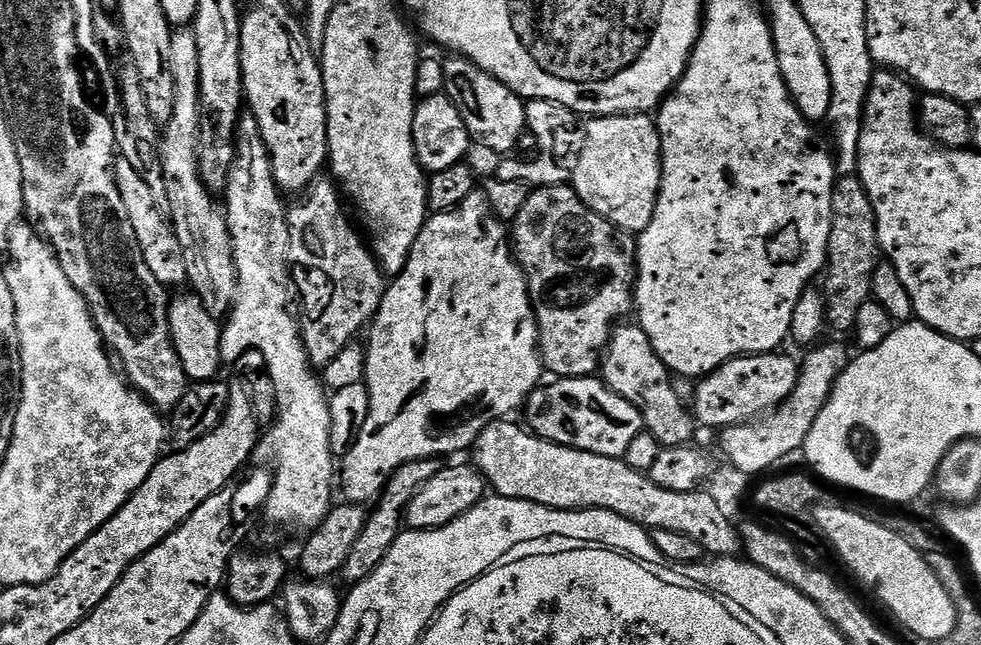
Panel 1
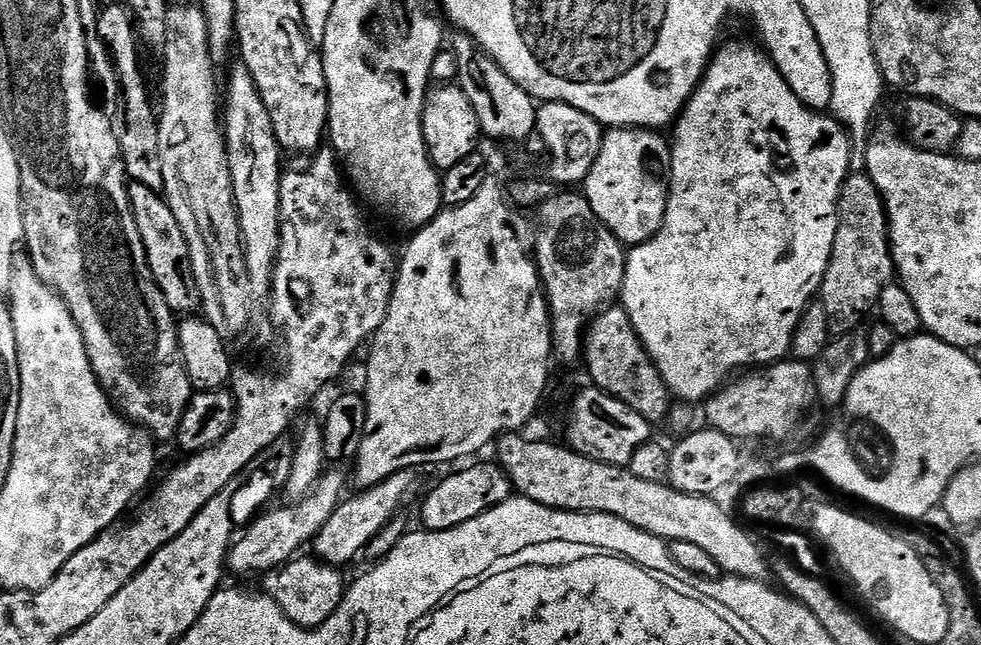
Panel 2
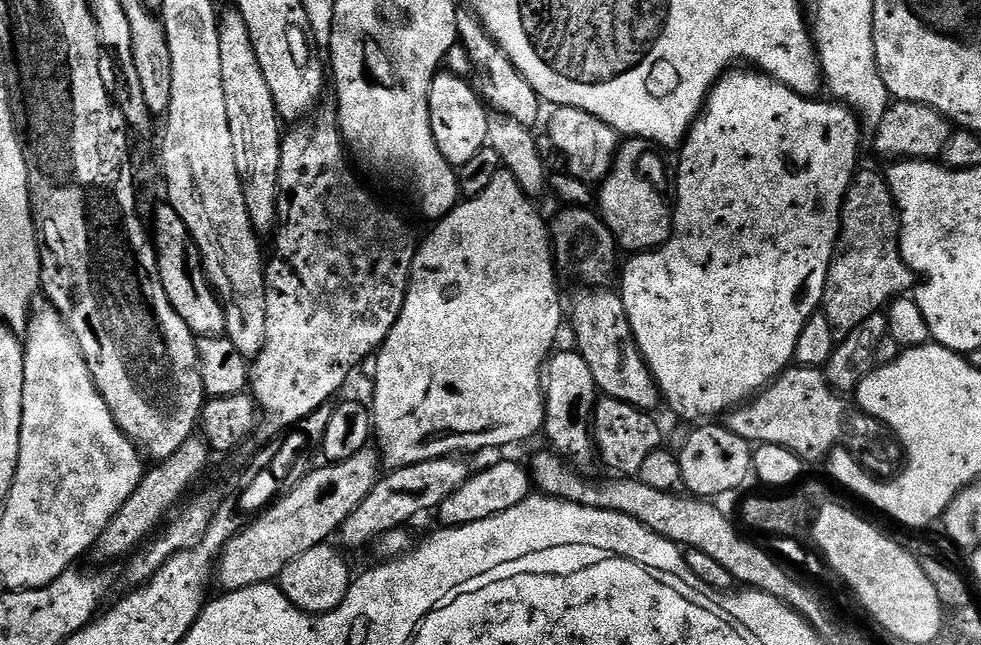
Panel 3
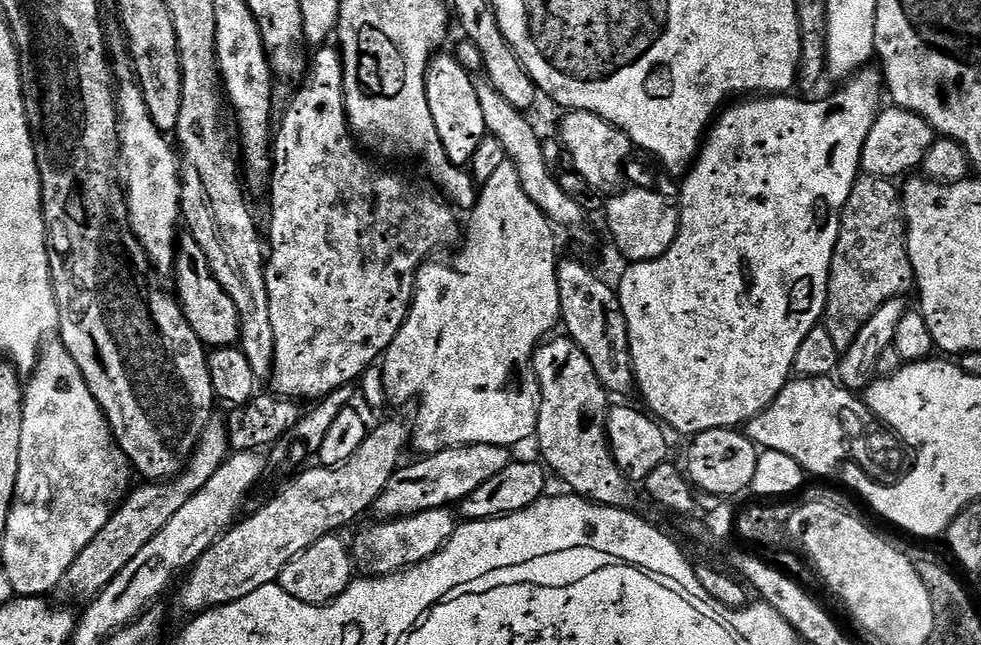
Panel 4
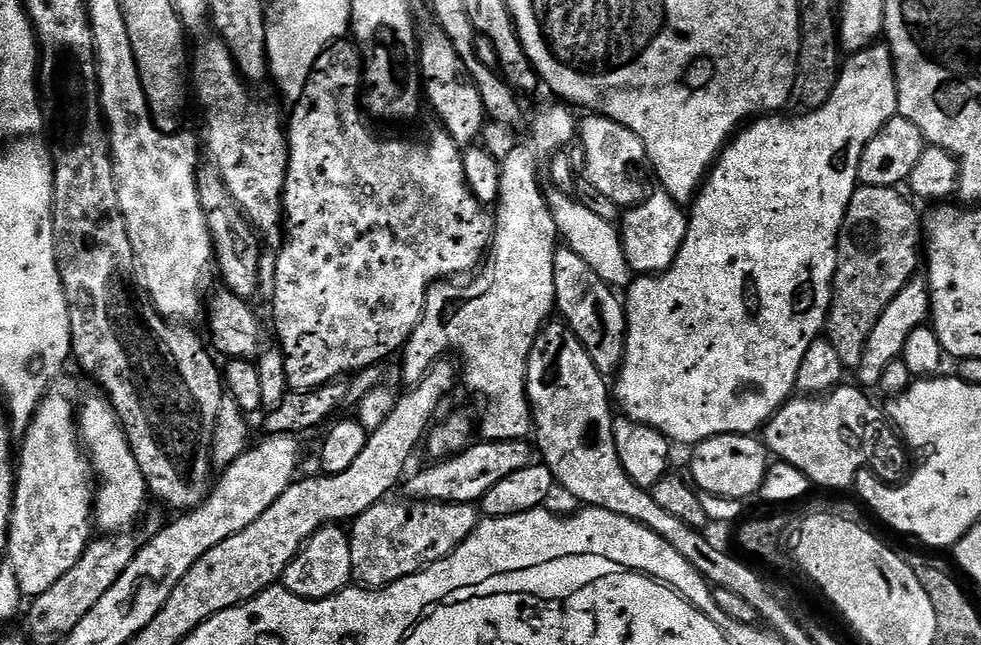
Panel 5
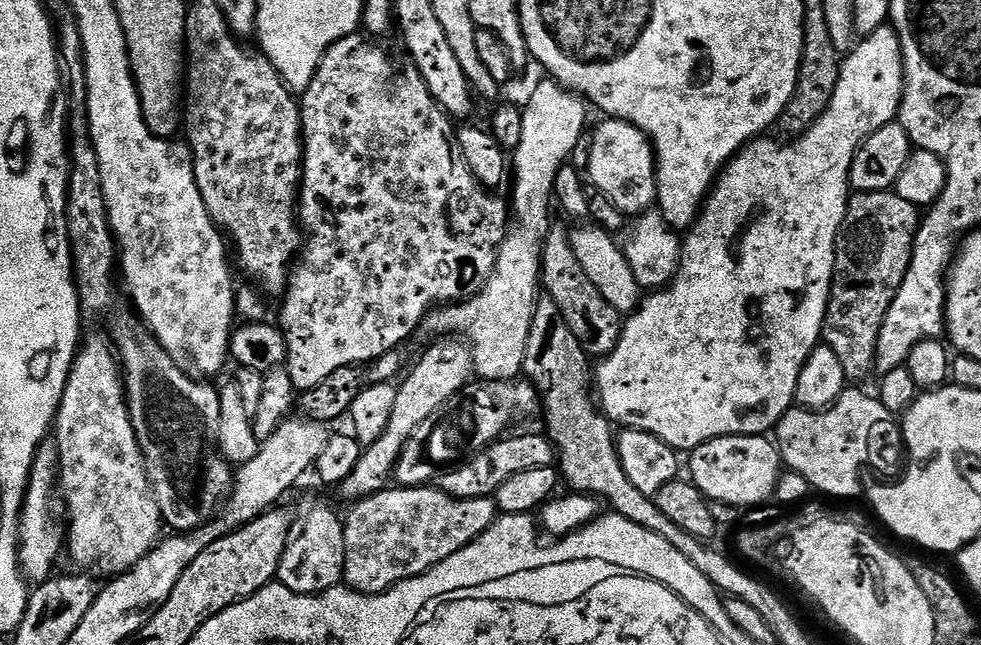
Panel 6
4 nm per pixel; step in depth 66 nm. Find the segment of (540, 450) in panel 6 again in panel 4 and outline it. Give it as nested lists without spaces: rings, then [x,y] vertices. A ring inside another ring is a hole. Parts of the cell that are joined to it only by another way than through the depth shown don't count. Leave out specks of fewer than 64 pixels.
[[[469,444],[425,455],[417,464],[405,463],[396,469],[386,490],[382,490],[374,505],[374,512],[377,512],[380,520],[397,520],[399,516],[413,516],[426,510],[459,505],[461,500],[474,494],[482,482],[490,482],[494,474],[506,470],[506,466],[513,463],[512,454],[509,449],[498,446]]]

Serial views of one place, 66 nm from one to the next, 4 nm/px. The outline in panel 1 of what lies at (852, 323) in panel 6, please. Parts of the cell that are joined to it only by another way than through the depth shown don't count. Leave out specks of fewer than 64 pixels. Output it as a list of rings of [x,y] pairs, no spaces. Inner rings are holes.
[[[859,175],[839,177],[832,191],[832,243],[830,245],[830,272],[832,268],[832,296],[830,292],[830,328],[836,332],[851,333],[856,326],[858,310],[869,303],[872,294],[872,275],[881,259],[876,215],[870,198],[864,193]]]

